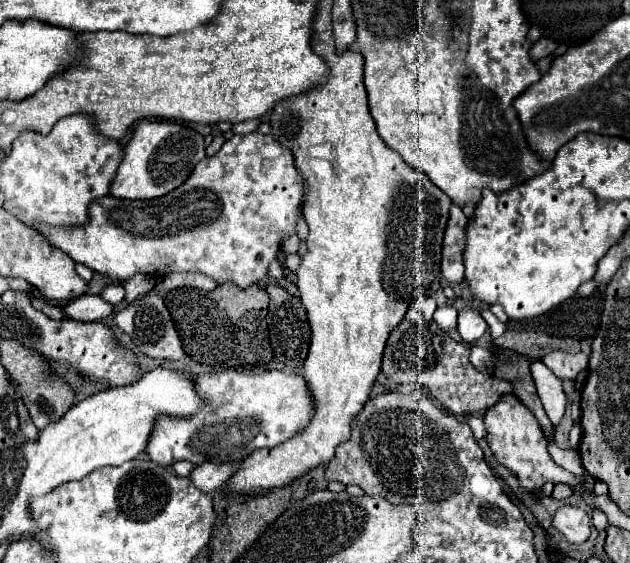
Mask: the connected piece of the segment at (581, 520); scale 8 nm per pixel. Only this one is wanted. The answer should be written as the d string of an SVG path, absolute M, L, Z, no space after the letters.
M562 506L552 518L552 526L570 542L580 544L590 536L590 516L582 506Z

